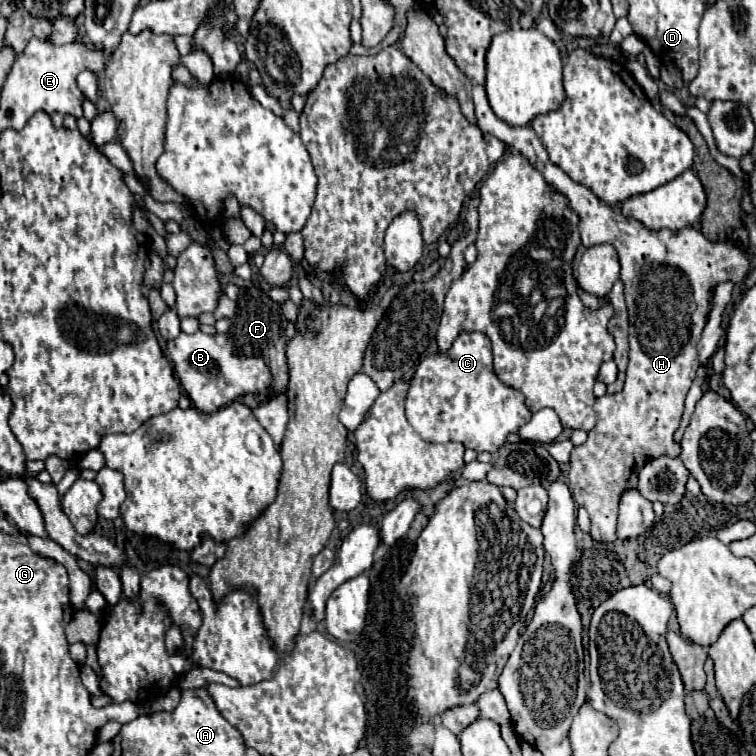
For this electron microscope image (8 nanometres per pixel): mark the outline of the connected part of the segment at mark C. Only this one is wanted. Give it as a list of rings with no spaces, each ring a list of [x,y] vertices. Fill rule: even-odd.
[[[461,334],[447,354],[435,354],[415,370],[407,394],[407,420],[429,442],[461,442],[475,452],[497,452],[511,432],[531,418],[523,394],[503,386],[491,370],[491,342],[485,334]]]

